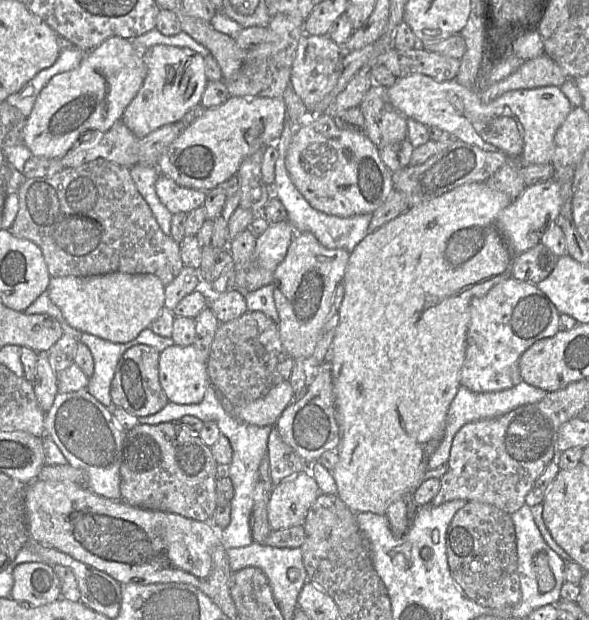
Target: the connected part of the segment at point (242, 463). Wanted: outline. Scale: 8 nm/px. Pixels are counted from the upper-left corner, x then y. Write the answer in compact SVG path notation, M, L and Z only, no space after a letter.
M209 385L203 400L198 404L177 404L168 402L159 412L145 417L138 417L139 424L157 425L162 422L180 420L185 415L192 415L203 422L215 422L220 433L226 436L232 447L232 461L228 465L228 477L231 479L234 496L230 501L231 521L226 528L221 529L219 538L226 549L249 546L253 543L250 530L250 516L254 505L254 491L259 478L259 465L268 456L268 439L273 426L255 426L243 422L224 409L218 399L218 392Z

